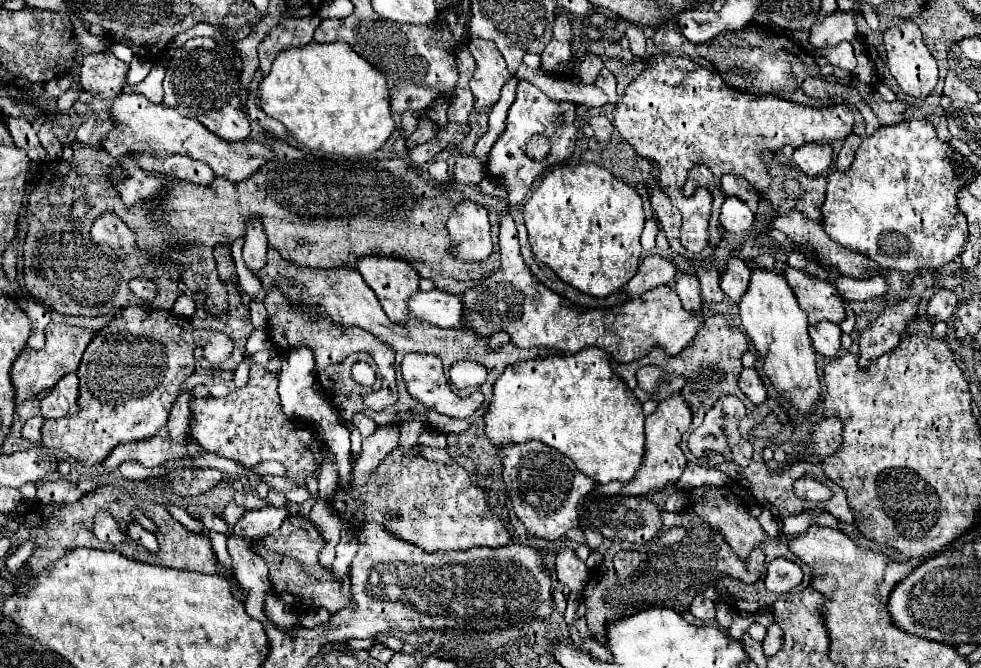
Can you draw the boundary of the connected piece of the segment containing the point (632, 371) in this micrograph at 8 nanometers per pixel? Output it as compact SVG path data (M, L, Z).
M640 359L640 361L632 363L632 365L620 365L620 363L616 363L616 373L626 379L626 383L628 383L630 389L636 389L638 387L638 383L636 383L636 369L640 365L644 365L644 359Z

